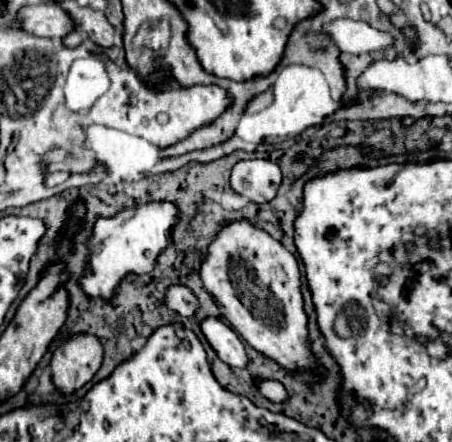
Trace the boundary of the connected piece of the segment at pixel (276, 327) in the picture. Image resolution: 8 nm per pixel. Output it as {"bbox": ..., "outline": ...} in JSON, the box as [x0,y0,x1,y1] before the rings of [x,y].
{"bbox":[200,218,324,372],"outline":[[[242,218],[230,224],[224,224],[216,238],[208,244],[206,254],[200,266],[200,280],[208,294],[214,298],[222,316],[236,328],[236,332],[258,352],[276,360],[288,370],[308,370],[308,372],[324,372],[316,366],[314,356],[308,344],[308,316],[304,314],[304,302],[300,292],[300,270],[298,260],[266,230],[254,226],[254,222]]]}

